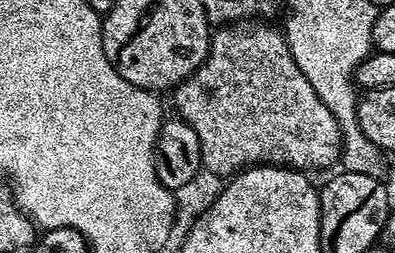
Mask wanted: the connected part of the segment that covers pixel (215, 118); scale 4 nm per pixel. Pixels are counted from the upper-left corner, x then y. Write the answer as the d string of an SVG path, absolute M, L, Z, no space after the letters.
M262 19L240 20L238 23L227 23L216 27L211 33L211 45L207 51L207 57L201 62L201 66L187 80L181 81L178 88L174 89L175 108L178 119L183 120L197 134L197 142L201 142L201 165L207 168L215 176L230 178L252 166L290 166L296 170L308 170L307 168L327 168L330 164L338 165L343 155L343 132L337 126L337 118L329 114L329 106L317 98L313 86L309 86L309 78L301 74L297 62L287 45L286 35L274 28L271 22Z

